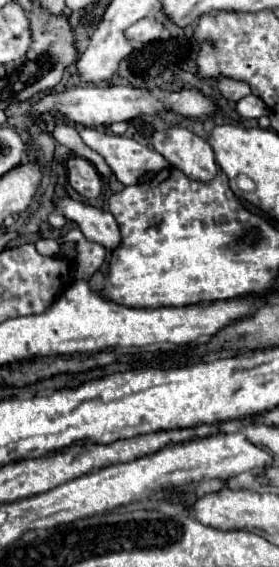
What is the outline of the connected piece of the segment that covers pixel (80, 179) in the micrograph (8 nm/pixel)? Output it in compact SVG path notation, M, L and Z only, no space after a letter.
M71 157L67 161L67 169L69 169L69 183L79 195L83 195L87 199L99 195L101 177L99 177L97 169L87 159Z

